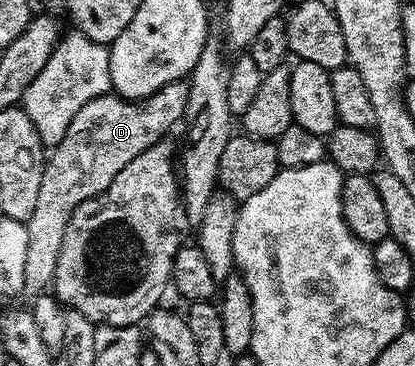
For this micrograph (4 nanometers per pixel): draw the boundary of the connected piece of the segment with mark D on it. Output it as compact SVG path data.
M178 79L157 89L146 99L128 101L108 93L82 106L65 130L64 139L45 159L37 205L33 208L33 217L26 222L29 245L25 245L24 296L44 294L54 284L61 241L65 241L65 229L73 209L107 190L113 177L117 177L129 161L164 138L167 130L186 116L188 101L187 83Z

